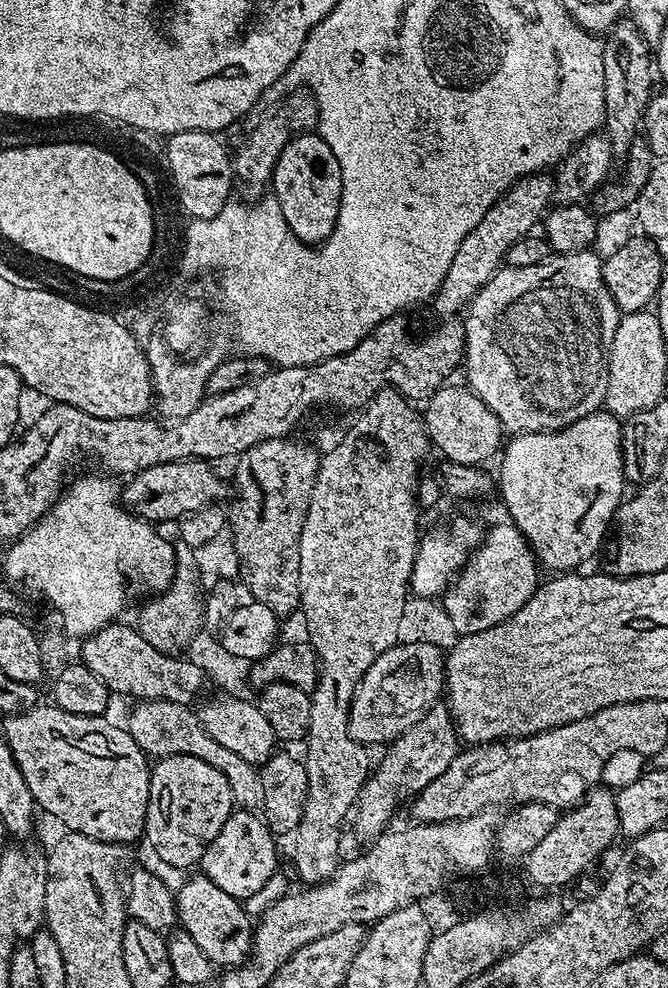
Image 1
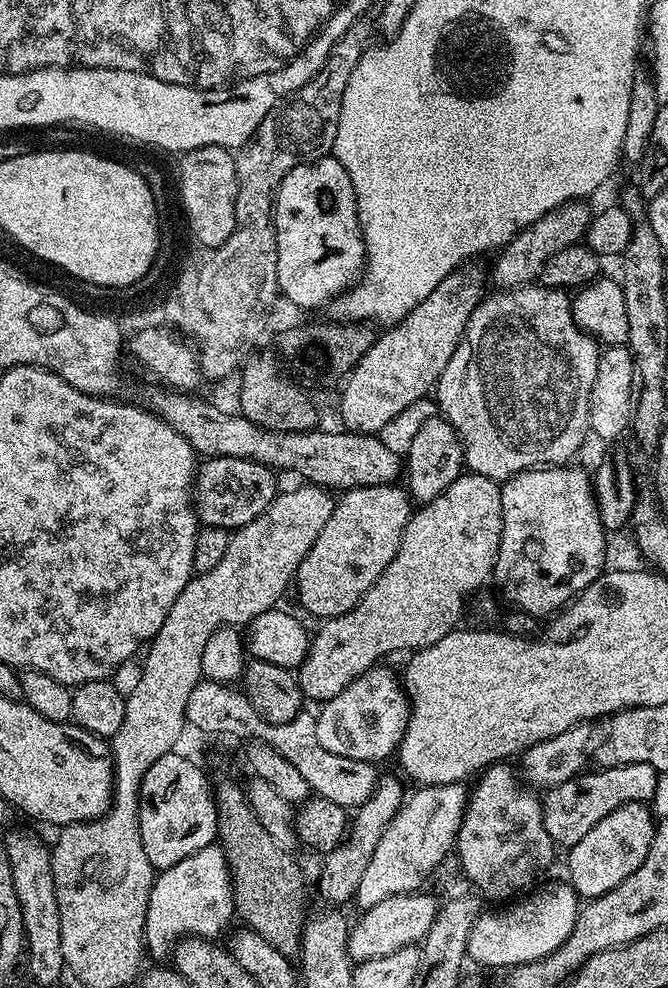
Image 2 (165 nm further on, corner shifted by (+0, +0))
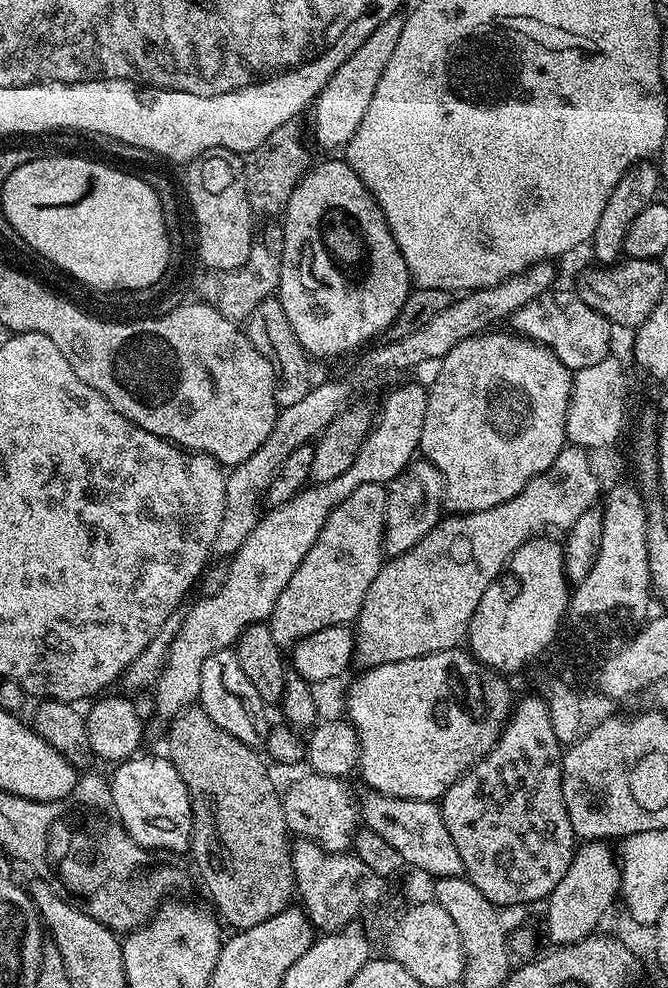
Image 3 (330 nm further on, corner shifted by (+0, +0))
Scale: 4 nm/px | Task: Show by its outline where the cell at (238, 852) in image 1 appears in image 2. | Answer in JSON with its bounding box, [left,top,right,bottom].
[144,843,234,962]

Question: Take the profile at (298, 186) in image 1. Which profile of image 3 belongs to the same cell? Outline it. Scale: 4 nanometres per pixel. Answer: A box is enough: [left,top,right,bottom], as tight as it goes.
[278,158,414,360]

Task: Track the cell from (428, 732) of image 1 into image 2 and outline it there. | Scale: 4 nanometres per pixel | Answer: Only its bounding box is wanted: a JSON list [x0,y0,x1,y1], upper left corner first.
[320,775,406,906]

